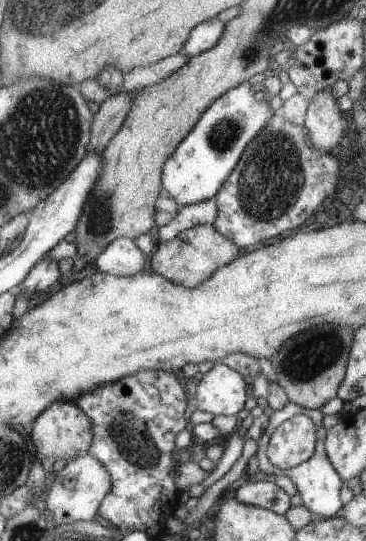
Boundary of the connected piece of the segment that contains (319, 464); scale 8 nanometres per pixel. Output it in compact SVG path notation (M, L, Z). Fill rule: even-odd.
M290 402L284 404L284 406L282 406L282 410L272 412L272 415L269 417L268 426L266 426L266 429L257 440L258 449L256 450L256 454L254 456L256 457L256 460L258 460L259 472L264 473L265 475L275 475L278 477L286 476L294 484L297 494L300 495L303 508L306 508L315 518L328 519L336 515L342 507L339 495L344 481L341 480L341 477L330 465L328 458L326 457L324 447L325 430L321 425L322 416L323 414L318 409L304 409L303 407ZM295 415L303 415L312 420L316 430L315 450L312 456L310 456L310 458L308 458L305 462L298 464L296 467L281 470L276 466L270 465L270 462L267 460L267 445L269 444L269 438L272 437L274 430L283 421L286 421Z

